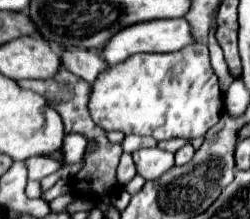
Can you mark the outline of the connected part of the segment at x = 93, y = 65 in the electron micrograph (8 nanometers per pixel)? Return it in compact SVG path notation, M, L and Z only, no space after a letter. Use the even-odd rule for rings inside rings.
M65 50L61 54L61 62L63 68L67 68L69 72L77 74L79 78L87 80L87 82L95 82L99 78L99 72L103 72L103 68L107 68L109 64L103 60L103 56L91 52L91 50Z

